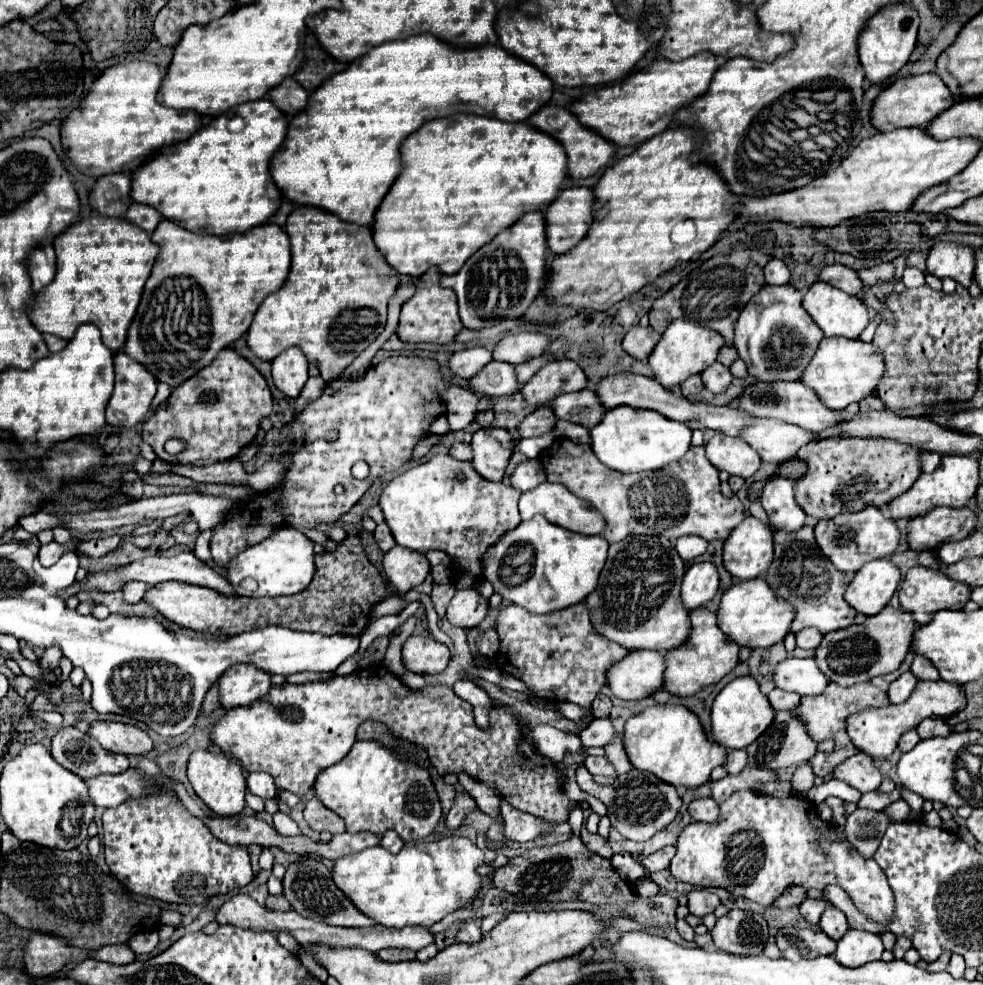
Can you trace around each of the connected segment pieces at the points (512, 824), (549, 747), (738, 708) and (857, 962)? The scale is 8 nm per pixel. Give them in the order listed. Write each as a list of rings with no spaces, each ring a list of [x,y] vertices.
[[[502,800],[500,804],[502,808],[502,818],[506,822],[504,826],[504,836],[508,840],[514,840],[514,842],[528,842],[528,840],[534,840],[540,832],[552,832],[552,834],[572,834],[572,828],[568,822],[562,822],[562,824],[550,824],[550,822],[544,822],[532,814],[526,814],[526,812],[518,812],[514,810],[508,802]]]
[[[538,724],[532,732],[532,740],[534,740],[536,748],[554,762],[562,762],[562,756],[566,750],[572,752],[572,758],[576,764],[584,764],[584,760],[586,760],[584,746],[582,746],[578,734],[574,734],[574,732],[562,732],[548,724]]]
[[[752,676],[734,678],[722,688],[712,706],[712,736],[718,744],[736,750],[750,746],[774,720],[774,710],[768,698],[760,692],[758,682]]]
[[[848,930],[840,940],[834,958],[848,966],[848,968],[860,968],[868,962],[880,960],[884,952],[880,936],[864,930]]]

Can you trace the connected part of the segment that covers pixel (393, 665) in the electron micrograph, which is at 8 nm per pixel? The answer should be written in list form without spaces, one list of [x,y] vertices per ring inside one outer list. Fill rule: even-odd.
[[[414,616],[410,618],[410,620],[406,620],[406,624],[402,626],[402,630],[400,630],[400,634],[398,636],[392,636],[392,640],[390,640],[390,646],[388,646],[388,650],[386,650],[386,658],[384,658],[384,666],[392,672],[392,674],[396,674],[396,676],[404,676],[404,664],[402,664],[402,646],[404,646],[404,642],[408,640],[408,636],[412,634],[412,630],[414,630]]]

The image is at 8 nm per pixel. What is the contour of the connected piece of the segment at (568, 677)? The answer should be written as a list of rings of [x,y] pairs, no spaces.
[[[582,602],[542,616],[518,604],[506,604],[498,612],[494,630],[500,638],[498,658],[504,666],[500,670],[526,682],[540,698],[554,702],[568,700],[586,712],[592,710],[592,700],[606,684],[606,668],[626,656],[620,644],[604,638],[592,628],[588,610]]]

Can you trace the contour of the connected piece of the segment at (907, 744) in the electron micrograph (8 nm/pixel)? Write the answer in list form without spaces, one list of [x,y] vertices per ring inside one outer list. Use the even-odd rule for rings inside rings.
[[[908,730],[906,734],[902,734],[902,738],[900,738],[900,742],[898,742],[898,748],[900,748],[902,752],[908,752],[908,750],[912,750],[918,742],[920,742],[918,732],[916,732],[916,730]]]

